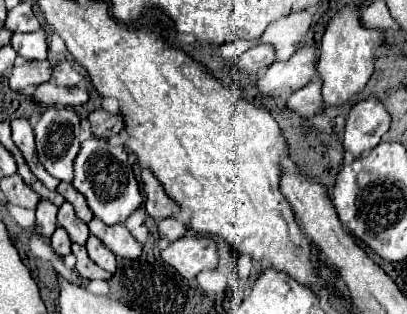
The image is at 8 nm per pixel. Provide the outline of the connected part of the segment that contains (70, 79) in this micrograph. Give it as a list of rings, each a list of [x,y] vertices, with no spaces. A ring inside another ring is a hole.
[[[61,61],[61,63],[53,65],[53,77],[51,77],[51,81],[53,81],[55,85],[73,87],[73,85],[77,85],[77,83],[83,81],[83,79],[85,79],[85,75],[77,73],[75,69],[71,69],[71,65],[69,65],[67,61]]]

